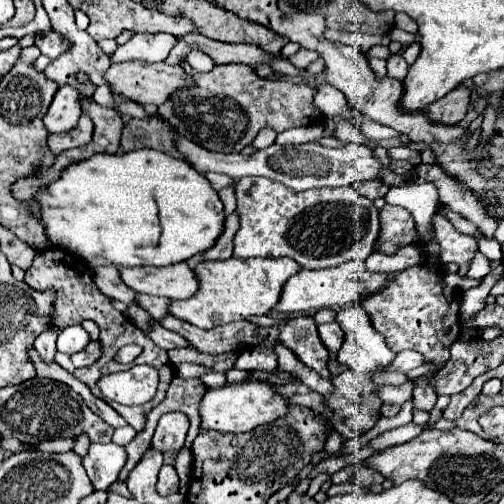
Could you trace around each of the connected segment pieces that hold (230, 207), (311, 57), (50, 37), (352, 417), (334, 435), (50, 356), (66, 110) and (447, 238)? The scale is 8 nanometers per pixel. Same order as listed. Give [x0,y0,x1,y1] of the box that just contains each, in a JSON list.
[[219,189,235,217],[289,49,319,69],[35,31,63,59],[325,369,409,439],[324,430,344,455],[35,329,57,363],[43,85,81,133],[431,211,479,277]]

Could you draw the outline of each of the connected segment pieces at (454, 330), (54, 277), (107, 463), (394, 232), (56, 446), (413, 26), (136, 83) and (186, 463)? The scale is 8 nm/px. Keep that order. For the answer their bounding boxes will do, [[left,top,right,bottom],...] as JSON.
[[361,265,461,411],[25,247,175,431],[83,443,127,489],[377,205,423,255],[37,439,73,453],[395,13,417,33],[105,61,191,105],[175,449,193,493]]

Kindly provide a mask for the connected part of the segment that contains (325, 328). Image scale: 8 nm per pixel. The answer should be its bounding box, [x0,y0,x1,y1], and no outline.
[319,321,343,353]

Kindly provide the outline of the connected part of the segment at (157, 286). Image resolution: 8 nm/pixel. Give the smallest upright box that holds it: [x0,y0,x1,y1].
[121,263,199,299]

